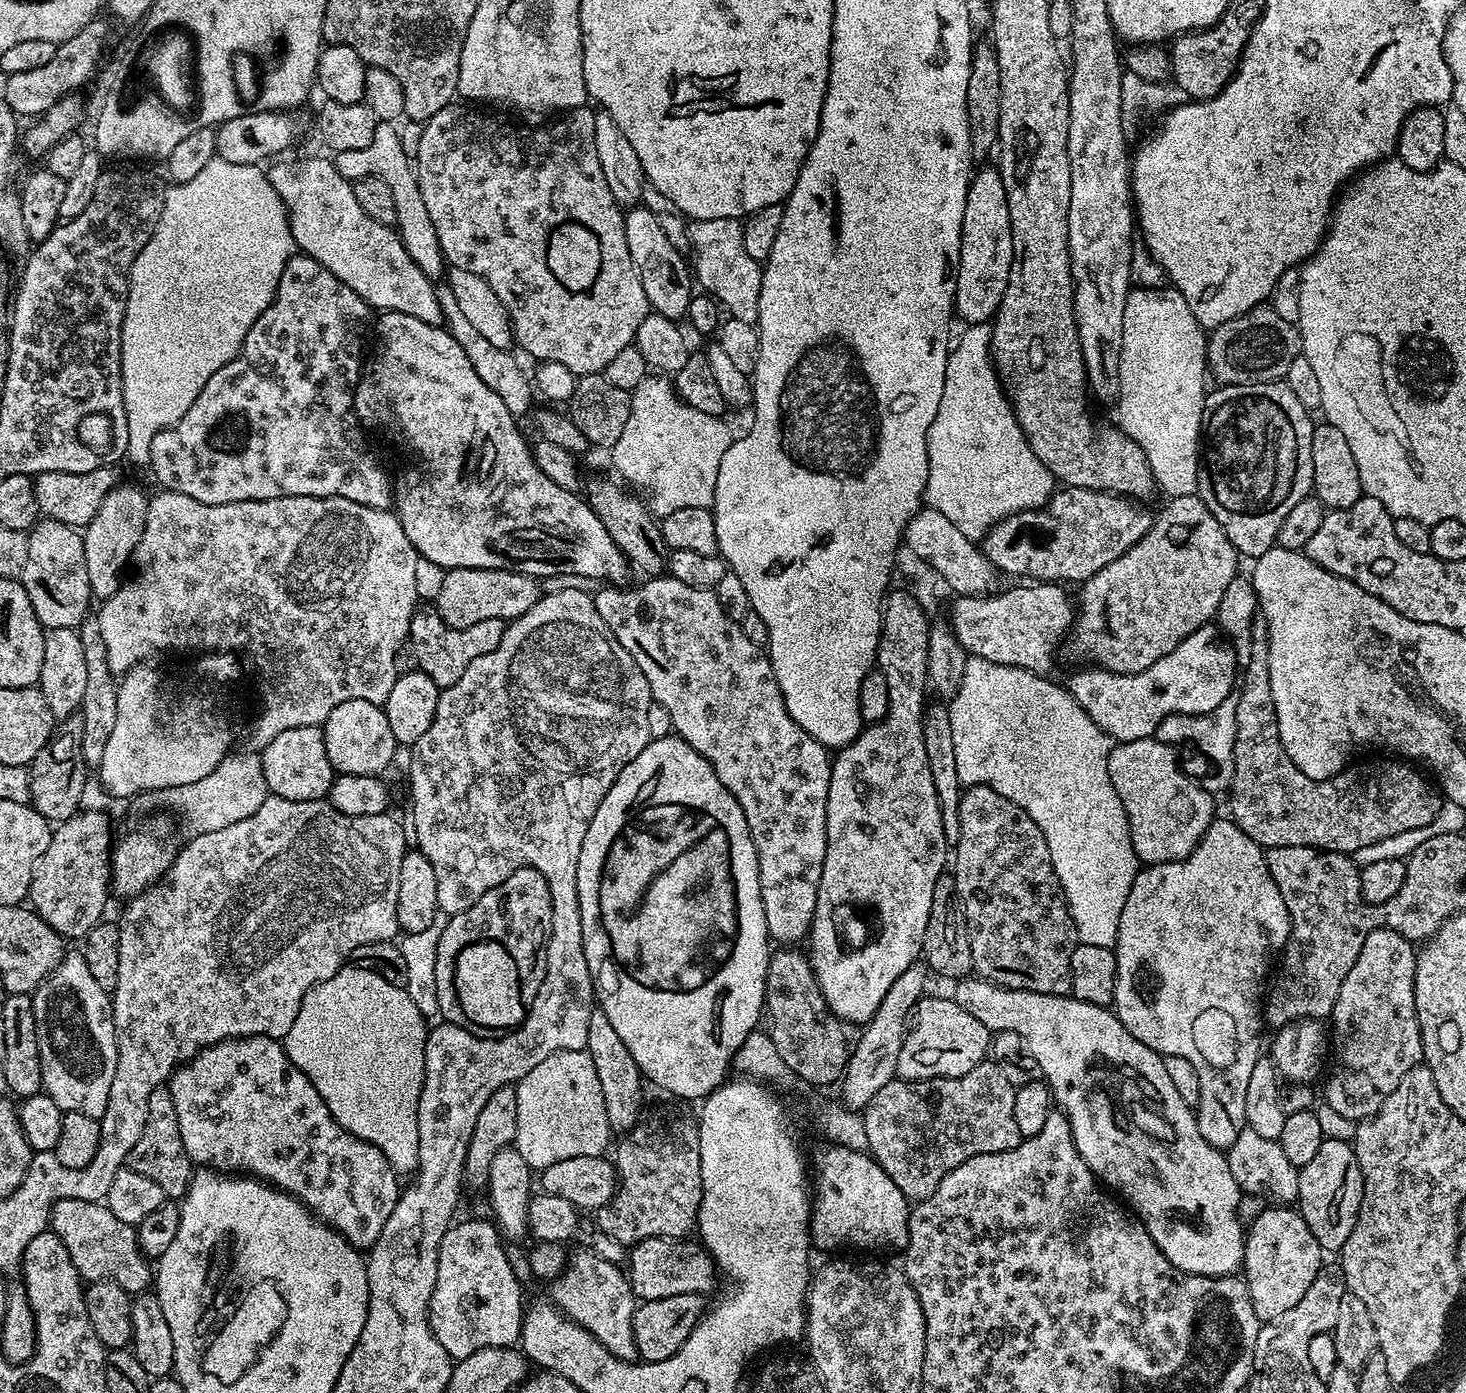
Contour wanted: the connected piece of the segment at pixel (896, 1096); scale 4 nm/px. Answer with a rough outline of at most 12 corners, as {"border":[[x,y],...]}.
{"border":[[985,1060],[894,1079],[867,1149],[910,1202],[978,1154],[1016,1149],[1016,1089]]}

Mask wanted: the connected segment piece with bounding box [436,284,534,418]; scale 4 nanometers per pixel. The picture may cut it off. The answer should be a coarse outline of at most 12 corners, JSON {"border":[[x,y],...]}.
{"border":[[439,285],[452,337],[478,378],[512,416],[533,407],[529,375],[507,349],[491,345]]}

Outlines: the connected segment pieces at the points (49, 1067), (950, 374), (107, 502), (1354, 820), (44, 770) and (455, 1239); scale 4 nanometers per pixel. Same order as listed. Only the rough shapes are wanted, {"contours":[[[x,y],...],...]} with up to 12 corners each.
{"contours":[[[79,951],[31,993],[43,1091],[99,1120],[118,1066],[109,989]],[[989,325],[951,345],[927,507],[980,542],[1054,477],[1018,426]],[[117,483],[83,529],[97,601],[119,590],[149,497]],[[1252,619],[1231,819],[1267,850],[1355,854],[1440,813],[1396,758],[1311,780],[1290,762]],[[82,718],[57,723],[31,764],[30,803],[49,822],[81,811],[90,769]],[[491,1219],[446,1230],[428,1321],[453,1361],[510,1348],[522,1280]]]}

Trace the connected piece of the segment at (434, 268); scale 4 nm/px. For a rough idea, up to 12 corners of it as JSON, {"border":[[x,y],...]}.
{"border":[[392,122],[366,150],[335,157],[350,181],[377,176],[398,205],[400,240],[428,277],[446,261],[409,149]]}

